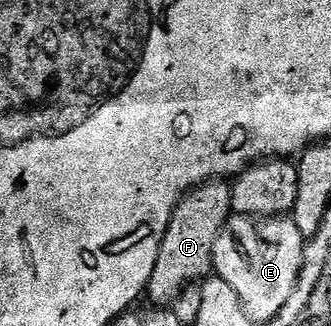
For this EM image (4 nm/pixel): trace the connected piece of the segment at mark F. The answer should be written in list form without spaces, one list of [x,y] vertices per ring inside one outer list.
[[[225,182],[200,184],[177,203],[167,234],[163,234],[163,242],[159,246],[159,258],[155,258],[155,270],[149,279],[147,300],[153,303],[150,305],[172,306],[185,287],[196,285],[210,275],[215,238],[232,215],[231,187]]]

